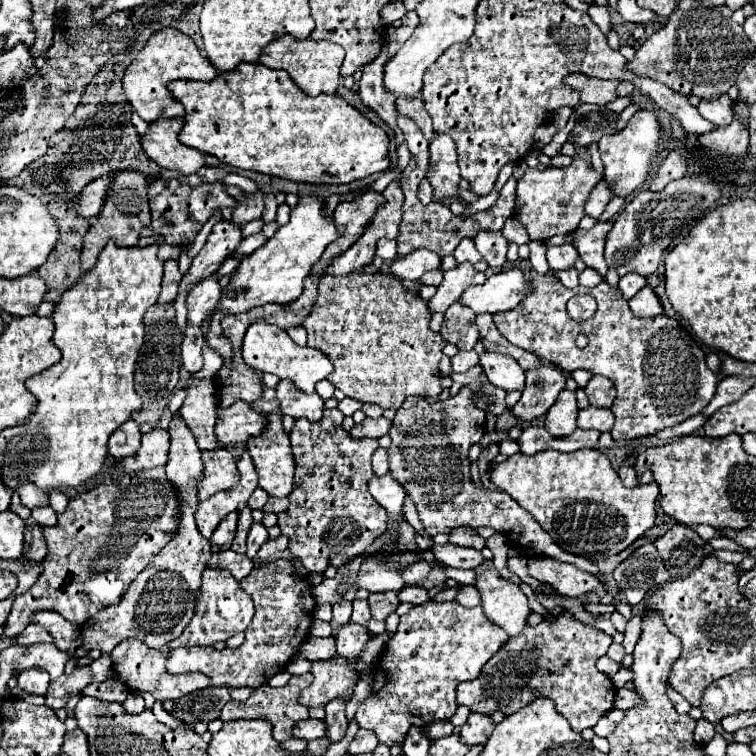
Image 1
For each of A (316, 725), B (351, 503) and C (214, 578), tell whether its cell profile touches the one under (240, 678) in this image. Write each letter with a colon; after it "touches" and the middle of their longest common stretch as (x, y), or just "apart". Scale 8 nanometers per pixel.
A: apart
B: touches (295, 560)
C: touches (252, 603)

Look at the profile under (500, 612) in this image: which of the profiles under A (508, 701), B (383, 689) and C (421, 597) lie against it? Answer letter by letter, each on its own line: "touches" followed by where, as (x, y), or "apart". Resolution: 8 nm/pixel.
A: touches (519, 633)
B: touches (493, 621)
C: apart

